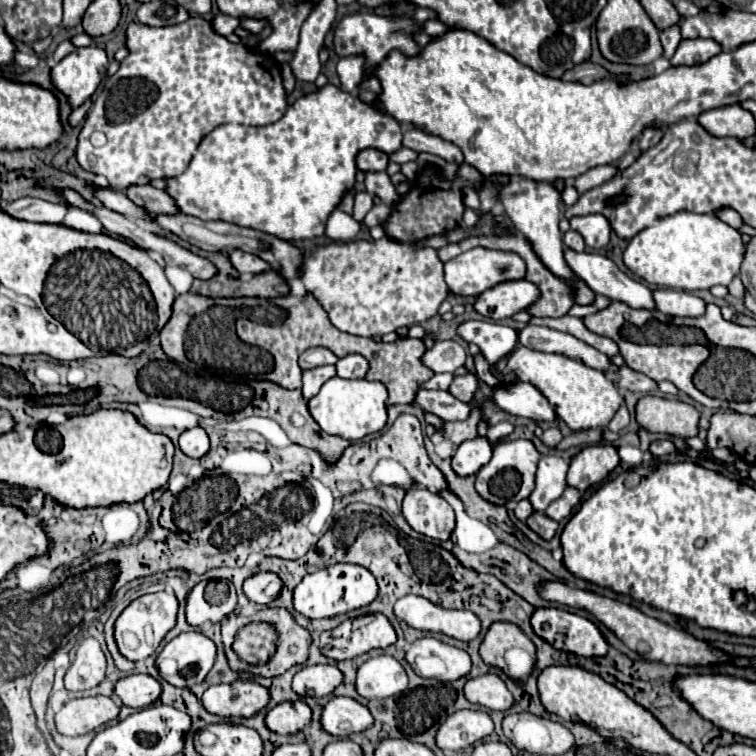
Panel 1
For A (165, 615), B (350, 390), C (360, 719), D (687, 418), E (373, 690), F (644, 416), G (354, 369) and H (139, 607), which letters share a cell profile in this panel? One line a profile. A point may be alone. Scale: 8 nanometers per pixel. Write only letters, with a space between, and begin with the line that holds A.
A H
B
C
D F
E
G

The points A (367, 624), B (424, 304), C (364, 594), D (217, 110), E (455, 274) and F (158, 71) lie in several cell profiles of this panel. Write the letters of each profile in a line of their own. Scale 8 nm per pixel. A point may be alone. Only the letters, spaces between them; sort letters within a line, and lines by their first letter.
A
B
C
D F
E

